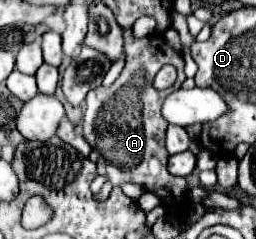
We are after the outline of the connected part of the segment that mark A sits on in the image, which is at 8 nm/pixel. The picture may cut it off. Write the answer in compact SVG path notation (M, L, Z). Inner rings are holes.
M124 30L126 44L126 66L122 74L116 78L112 86L98 86L86 96L86 112L82 118L82 134L88 144L104 158L106 176L112 186L122 186L126 182L134 182L142 186L146 192L152 192L160 198L164 208L186 208L192 204L188 198L186 178L172 176L166 168L168 150L164 148L164 132L168 122L162 118L160 108L170 90L154 90L152 80L156 72L164 64L172 64L178 70L178 80L174 88L184 82L184 58L180 52L168 46L162 36L146 36L142 40L134 40L130 30Z

